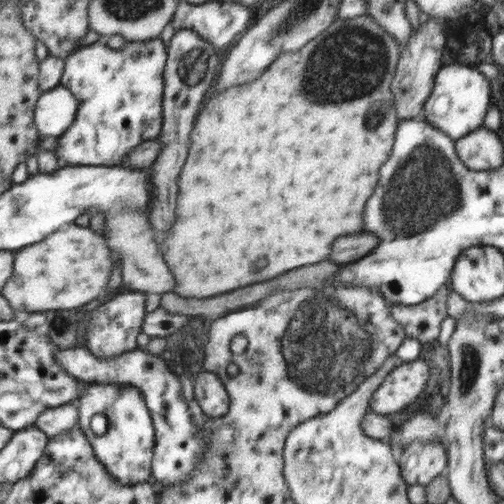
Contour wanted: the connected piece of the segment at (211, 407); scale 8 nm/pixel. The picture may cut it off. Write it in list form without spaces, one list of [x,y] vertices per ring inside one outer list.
[[[213,372],[197,374],[197,400],[208,417],[225,416],[230,409],[230,394]]]

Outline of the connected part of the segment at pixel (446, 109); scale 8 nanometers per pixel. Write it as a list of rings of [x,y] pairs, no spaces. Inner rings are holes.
[[[447,64],[435,73],[433,88],[422,107],[425,123],[431,124],[436,130],[443,131],[449,139],[457,140],[482,126],[485,112],[489,104],[489,86],[487,80],[467,66]]]

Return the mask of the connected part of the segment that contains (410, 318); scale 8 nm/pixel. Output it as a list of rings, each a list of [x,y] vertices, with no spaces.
[[[444,285],[439,292],[416,305],[389,304],[393,318],[405,332],[405,338],[415,338],[421,345],[431,344],[437,338],[439,324],[447,316],[445,302],[449,289],[449,286]]]

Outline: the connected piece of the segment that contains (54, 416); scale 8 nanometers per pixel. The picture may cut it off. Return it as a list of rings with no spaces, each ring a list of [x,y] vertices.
[[[66,404],[55,408],[45,410],[35,425],[39,429],[44,430],[49,438],[57,438],[61,434],[67,434],[69,430],[80,426],[79,422],[79,407],[77,404]]]

